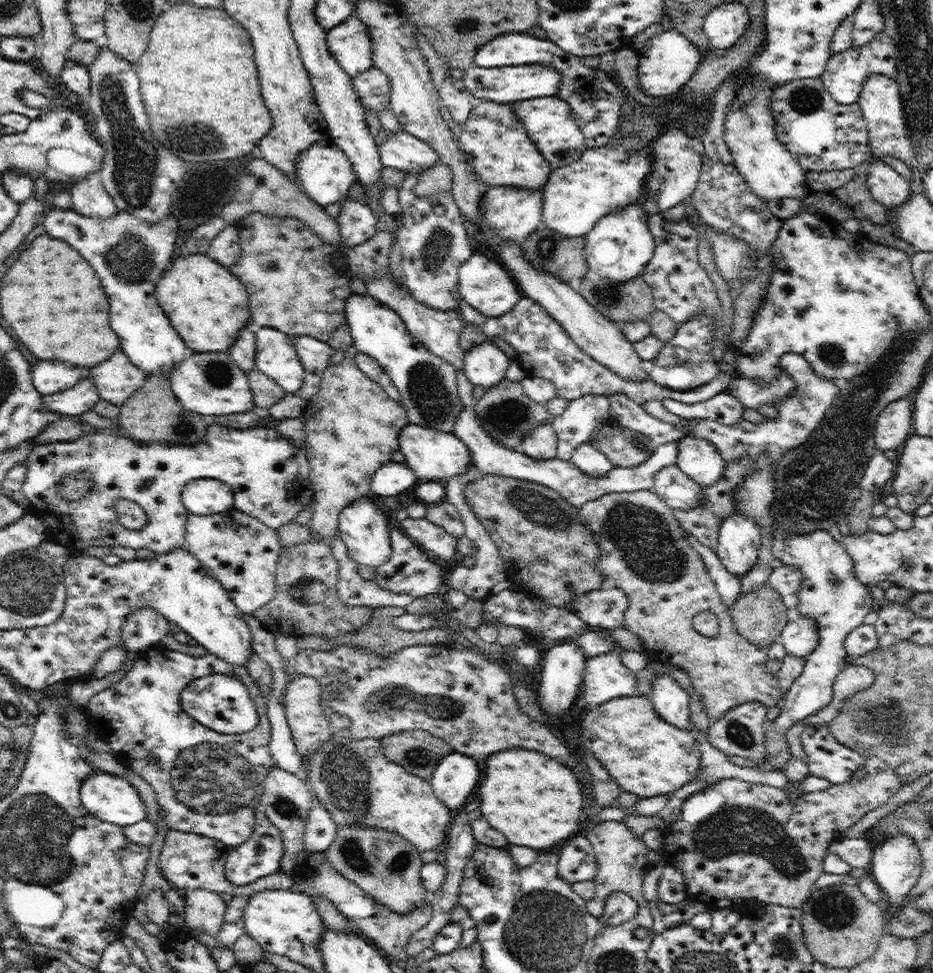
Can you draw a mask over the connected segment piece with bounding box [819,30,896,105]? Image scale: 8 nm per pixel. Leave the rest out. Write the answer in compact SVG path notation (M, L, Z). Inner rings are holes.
M883 30L876 34L865 46L851 46L840 54L832 54L824 72L819 77L825 90L830 93L836 102L851 105L856 103L858 97L860 97L866 77L874 73L885 74L890 78L896 76L895 46L892 38Z

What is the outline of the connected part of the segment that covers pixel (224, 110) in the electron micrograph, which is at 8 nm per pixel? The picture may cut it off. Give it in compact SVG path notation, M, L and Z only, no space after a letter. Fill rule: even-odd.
M191 2L170 5L154 23L148 48L136 63L139 92L153 135L176 156L188 162L238 158L258 144L272 128L270 112L262 100L254 50L244 26L223 8L204 8Z

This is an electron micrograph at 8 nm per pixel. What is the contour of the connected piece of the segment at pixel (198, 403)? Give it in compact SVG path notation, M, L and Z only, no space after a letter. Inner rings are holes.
M191 352L167 376L184 410L204 414L208 418L257 409L247 374L236 366L229 352Z

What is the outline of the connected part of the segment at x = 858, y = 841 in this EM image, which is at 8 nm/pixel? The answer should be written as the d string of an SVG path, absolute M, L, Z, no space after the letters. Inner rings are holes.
M840 835L831 842L829 852L845 860L851 868L869 869L873 858L873 848L874 845L869 837L847 838Z

